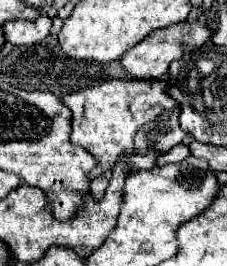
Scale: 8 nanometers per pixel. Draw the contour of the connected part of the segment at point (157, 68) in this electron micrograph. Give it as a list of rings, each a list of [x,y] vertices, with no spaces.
[[[175,23],[163,29],[157,29],[153,33],[149,33],[149,37],[145,37],[141,43],[133,45],[133,49],[127,49],[123,53],[123,57],[119,59],[123,69],[131,75],[131,77],[145,77],[145,79],[159,79],[167,73],[171,61],[181,59],[183,51],[193,51],[199,49],[207,39],[211,37],[211,29],[201,25],[201,23]]]

